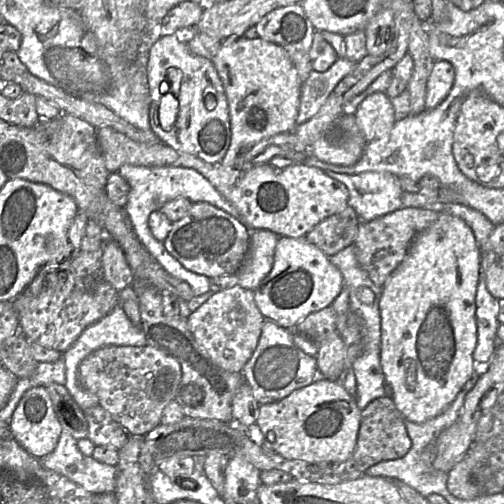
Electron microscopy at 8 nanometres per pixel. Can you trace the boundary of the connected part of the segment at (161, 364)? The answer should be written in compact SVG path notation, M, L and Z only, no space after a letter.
M108 345L87 355L79 365L78 378L82 386L98 397L102 406L130 436L145 436L161 424L164 408L175 399L182 379L179 362L171 355L150 345Z

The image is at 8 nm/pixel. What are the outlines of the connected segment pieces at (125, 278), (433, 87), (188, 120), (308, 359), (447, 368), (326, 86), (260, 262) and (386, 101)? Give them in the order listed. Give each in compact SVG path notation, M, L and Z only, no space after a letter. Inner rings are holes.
M108 240L103 247L102 271L105 279L120 293L133 284L134 275L128 265L122 248Z
M446 60L434 61L427 81L425 109L431 110L440 104L451 90L455 80L455 68Z
M195 28L178 29L175 33L162 35L151 47L149 61L148 61L148 83L149 83L149 90L150 90L150 111L149 111L150 126L152 131L157 135L157 137L161 140L161 142L174 148L175 150L192 154L209 163L220 163L222 159L225 157L231 144L231 120L230 120L230 113L229 113L229 105L228 105L227 95L225 92L223 82L221 81L218 75L218 72L214 66L213 61L205 57L192 54L188 48L188 45L187 45L188 41L191 38L193 38L196 33L197 32ZM169 93L175 96L179 101L179 111L172 128L169 131L167 131L162 127L160 110L161 110L161 102L162 102L163 96Z
M265 319L258 345L245 364L242 374L260 405L280 401L293 391L310 385L319 376L316 358L295 345L291 330L270 319Z
M441 212L434 223L415 237L405 259L389 276L382 288L380 300L381 366L385 382L390 388L390 397L405 420L422 423L441 414L455 400L458 393L464 389L467 382L477 375L473 352L477 344L476 293L480 267L481 251L472 229L461 218L447 212Z
M339 57L327 71L313 70L302 84L297 124L304 123L316 115L340 81L350 74L356 65L346 57Z
M267 229L250 231L249 253L236 276L238 285L254 291L273 267L279 236Z
M386 92L373 93L365 98L355 116L367 142L385 137L396 123L394 108Z

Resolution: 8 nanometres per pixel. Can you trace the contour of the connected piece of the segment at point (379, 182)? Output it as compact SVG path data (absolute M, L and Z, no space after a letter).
M374 171L360 174L326 172L347 186L349 205L356 210L361 221L371 221L403 207L400 177Z

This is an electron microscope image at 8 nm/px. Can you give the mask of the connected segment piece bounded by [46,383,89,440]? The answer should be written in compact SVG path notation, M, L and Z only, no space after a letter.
M50 383L46 388L63 431L77 440L88 438L88 421L66 386Z

